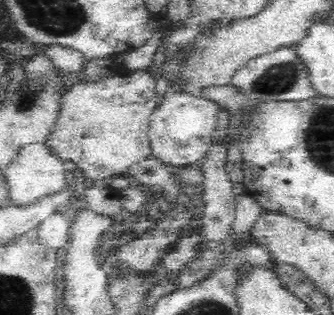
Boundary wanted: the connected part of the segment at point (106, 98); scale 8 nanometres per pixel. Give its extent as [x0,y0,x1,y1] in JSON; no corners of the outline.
[43,70,161,184]

